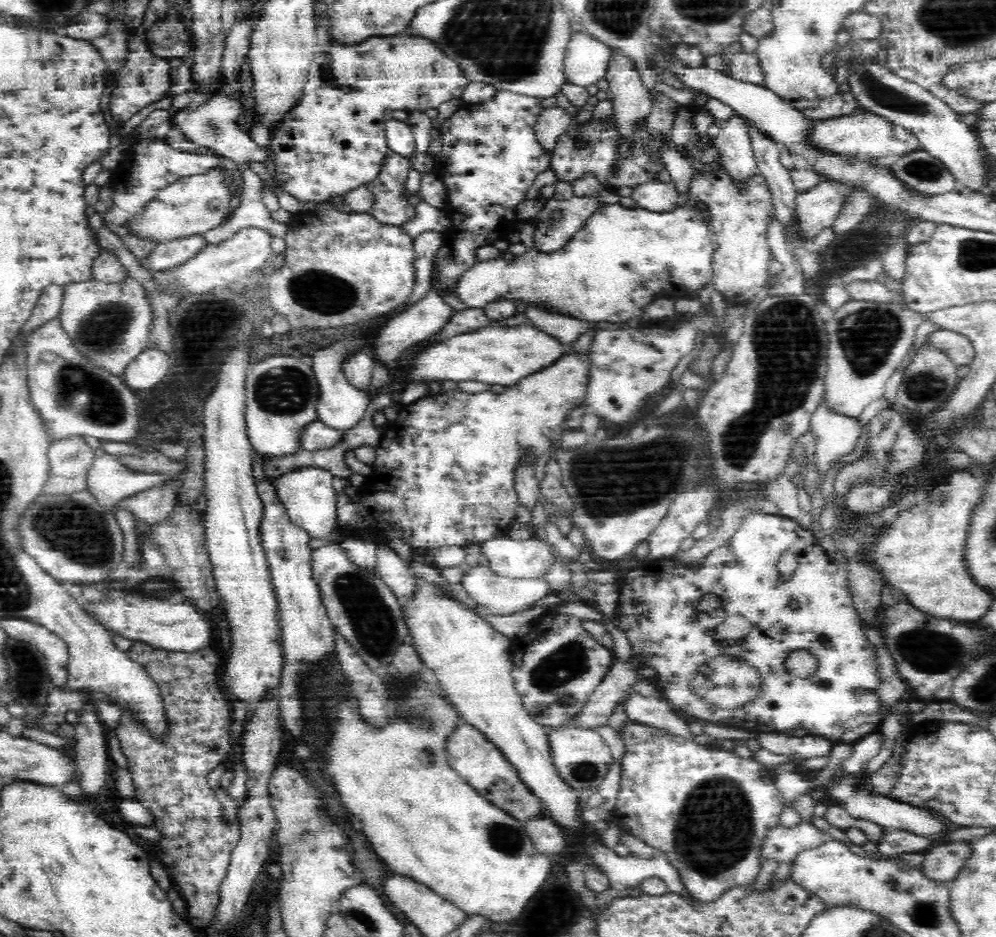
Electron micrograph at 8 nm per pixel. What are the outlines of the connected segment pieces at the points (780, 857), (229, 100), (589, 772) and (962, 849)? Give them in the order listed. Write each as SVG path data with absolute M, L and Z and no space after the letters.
M802 824L787 829L778 826L772 830L771 836L768 837L766 844L762 849L763 856L780 861L792 861L796 852L804 848L812 848L825 843L828 834L824 834L815 826Z
M222 88L206 95L208 98L195 110L188 110L188 107L180 108L180 110L171 109L170 124L172 124L174 130L180 132L180 136L184 136L186 142L190 142L198 148L208 148L209 152L213 152L216 157L224 157L233 167L235 175L241 180L243 167L249 162L266 164L268 161L266 148L252 141L250 135L252 126L258 120L255 118L260 116L258 102L255 102L253 108L248 109L246 96L242 92L228 94L228 92L222 91Z
M564 725L554 729L551 745L556 769L564 776L564 781L578 791L587 787L596 789L610 772L610 764L613 762L610 748L595 729L586 730Z
M958 840L946 845L937 845L925 853L921 864L932 878L952 881L964 868L967 858L973 855L974 842Z

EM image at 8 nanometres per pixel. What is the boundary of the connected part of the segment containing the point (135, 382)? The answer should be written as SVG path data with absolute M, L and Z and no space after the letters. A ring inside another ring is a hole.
M151 348L142 352L138 358L128 366L123 374L123 380L132 389L146 389L164 381L171 369L172 358L158 348Z

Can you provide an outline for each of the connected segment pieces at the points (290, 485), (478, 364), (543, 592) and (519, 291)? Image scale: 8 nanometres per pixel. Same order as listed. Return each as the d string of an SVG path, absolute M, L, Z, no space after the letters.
M301 467L286 473L275 484L274 490L280 503L286 509L288 518L301 526L316 540L330 540L334 534L334 510L336 510L336 491L332 487L334 476L320 467Z
M528 324L505 328L487 327L439 343L436 344L436 348L432 346L426 354L422 354L408 372L411 381L398 396L401 404L405 405L422 398L431 381L448 379L458 383L472 379L505 388L515 385L520 379L530 377L531 374L550 369L571 356L569 344L562 343Z
M483 562L479 567L467 570L466 576L461 580L465 591L482 607L496 615L505 615L526 610L538 600L552 594L545 576L534 578L504 578L491 572Z
M620 203L602 205L587 221L586 224L573 234L564 246L560 246L558 250L550 252L542 252L538 247L526 249L521 256L514 255L510 258L494 258L492 260L479 260L470 270L464 271L460 277L458 286L456 287L456 296L462 302L468 304L471 308L484 308L484 306L494 302L510 302L511 304L526 304L526 307L536 307L547 314L555 316L568 316L581 322L608 322L612 327L620 327L628 320L640 319L646 306L654 302L654 298L664 298L664 300L676 301L678 299L698 299L698 292L704 290L706 286L714 284L715 269L713 266L713 258L715 256L715 240L712 231L708 226L706 217L702 210L692 204L687 206L680 205L672 212L657 213L644 208L627 208Z

